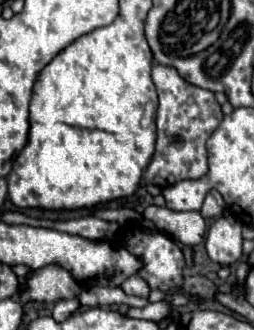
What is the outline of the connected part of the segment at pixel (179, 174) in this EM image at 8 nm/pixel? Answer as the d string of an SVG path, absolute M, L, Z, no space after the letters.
M154 64L152 80L156 84L160 98L158 116L156 116L158 140L152 160L144 172L144 182L154 184L158 188L166 188L180 180L202 178L208 172L206 140L222 120L222 110L214 98L214 92L188 84L184 78L178 76L174 68L162 64Z

